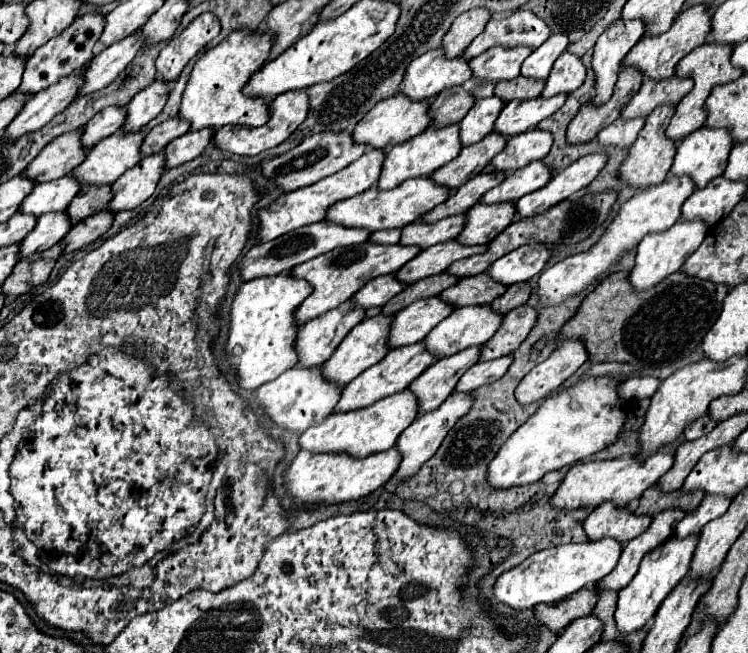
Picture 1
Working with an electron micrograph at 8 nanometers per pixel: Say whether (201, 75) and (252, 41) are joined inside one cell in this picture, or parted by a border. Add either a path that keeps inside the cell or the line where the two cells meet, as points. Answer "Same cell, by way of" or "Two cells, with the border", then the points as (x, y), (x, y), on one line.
Same cell, by way of (207, 73), (231, 61)

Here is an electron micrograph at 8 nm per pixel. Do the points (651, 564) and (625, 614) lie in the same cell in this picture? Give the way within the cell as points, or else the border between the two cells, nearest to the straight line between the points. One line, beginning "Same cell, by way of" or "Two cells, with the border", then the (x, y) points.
Same cell, by way of (629, 611)

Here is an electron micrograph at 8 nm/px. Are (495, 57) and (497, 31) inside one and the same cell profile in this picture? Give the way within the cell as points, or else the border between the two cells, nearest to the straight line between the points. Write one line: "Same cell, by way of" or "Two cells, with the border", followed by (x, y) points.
Two cells, with the border (469, 61), (494, 46), (501, 46), (502, 48), (517, 48), (521, 46), (529, 48), (531, 51)

